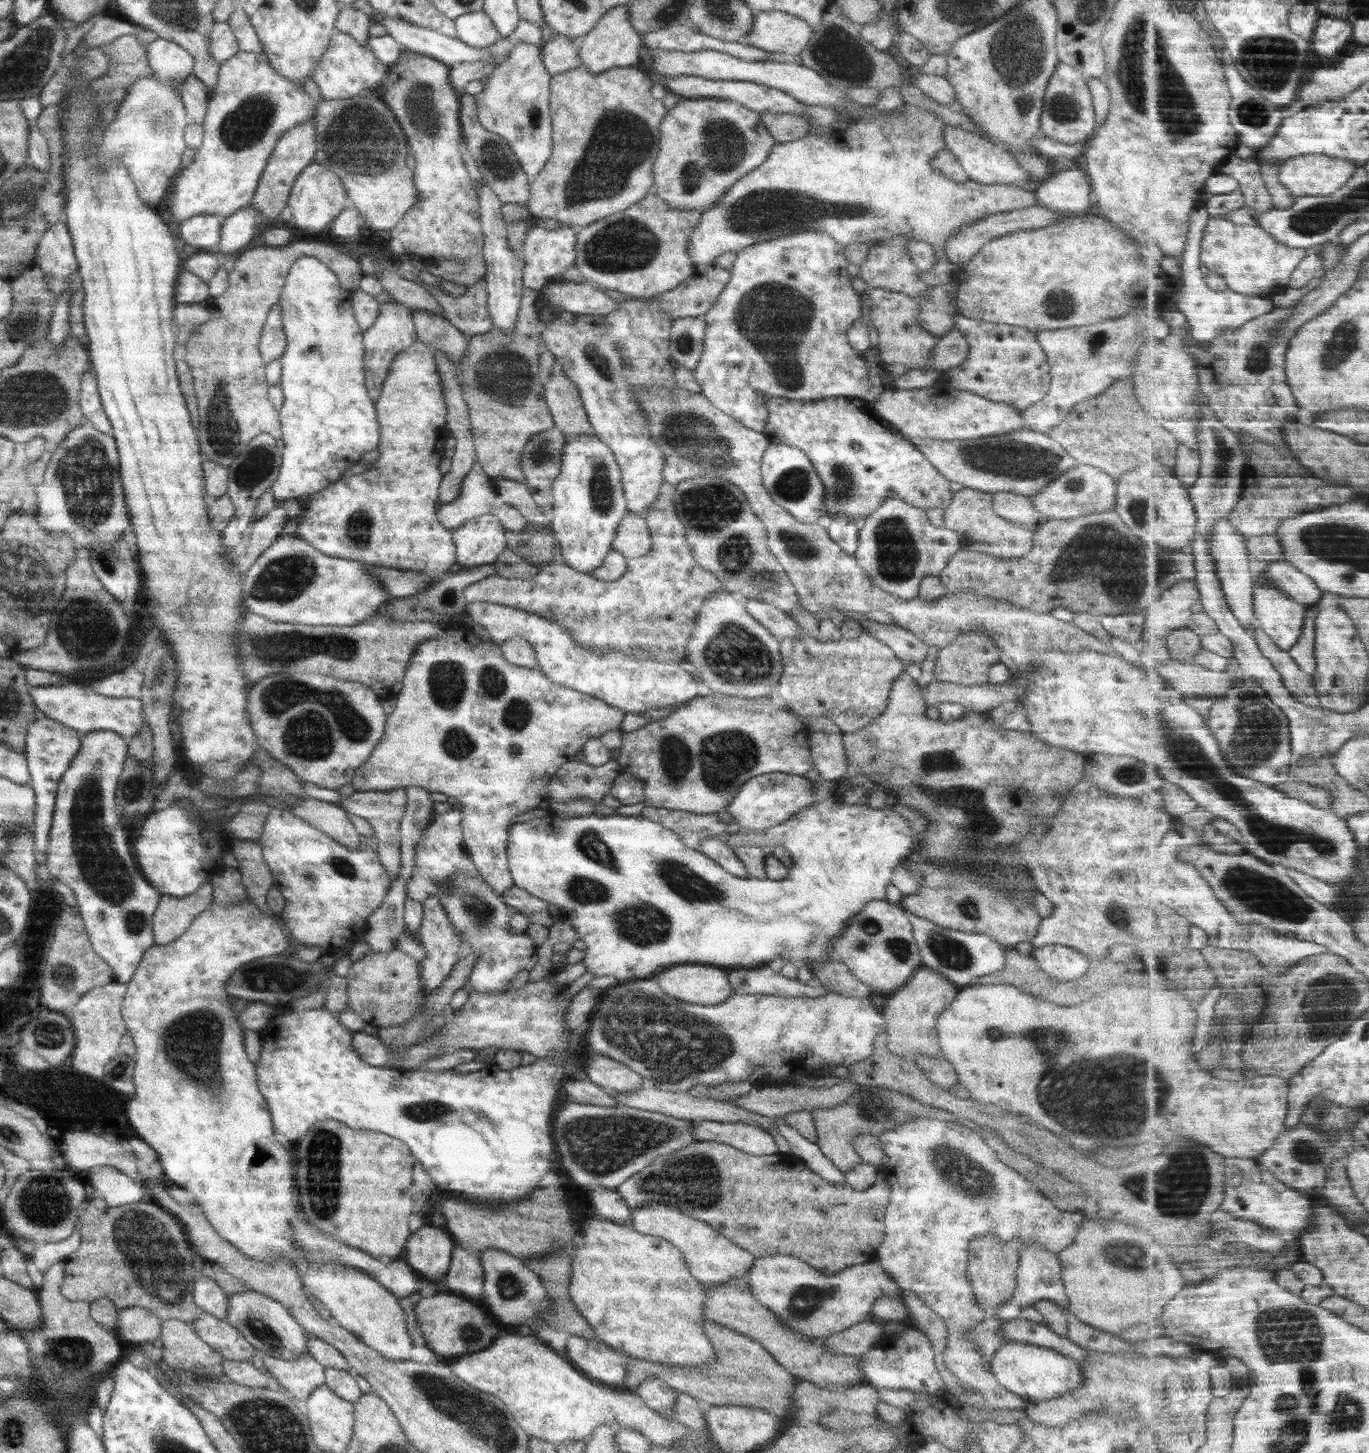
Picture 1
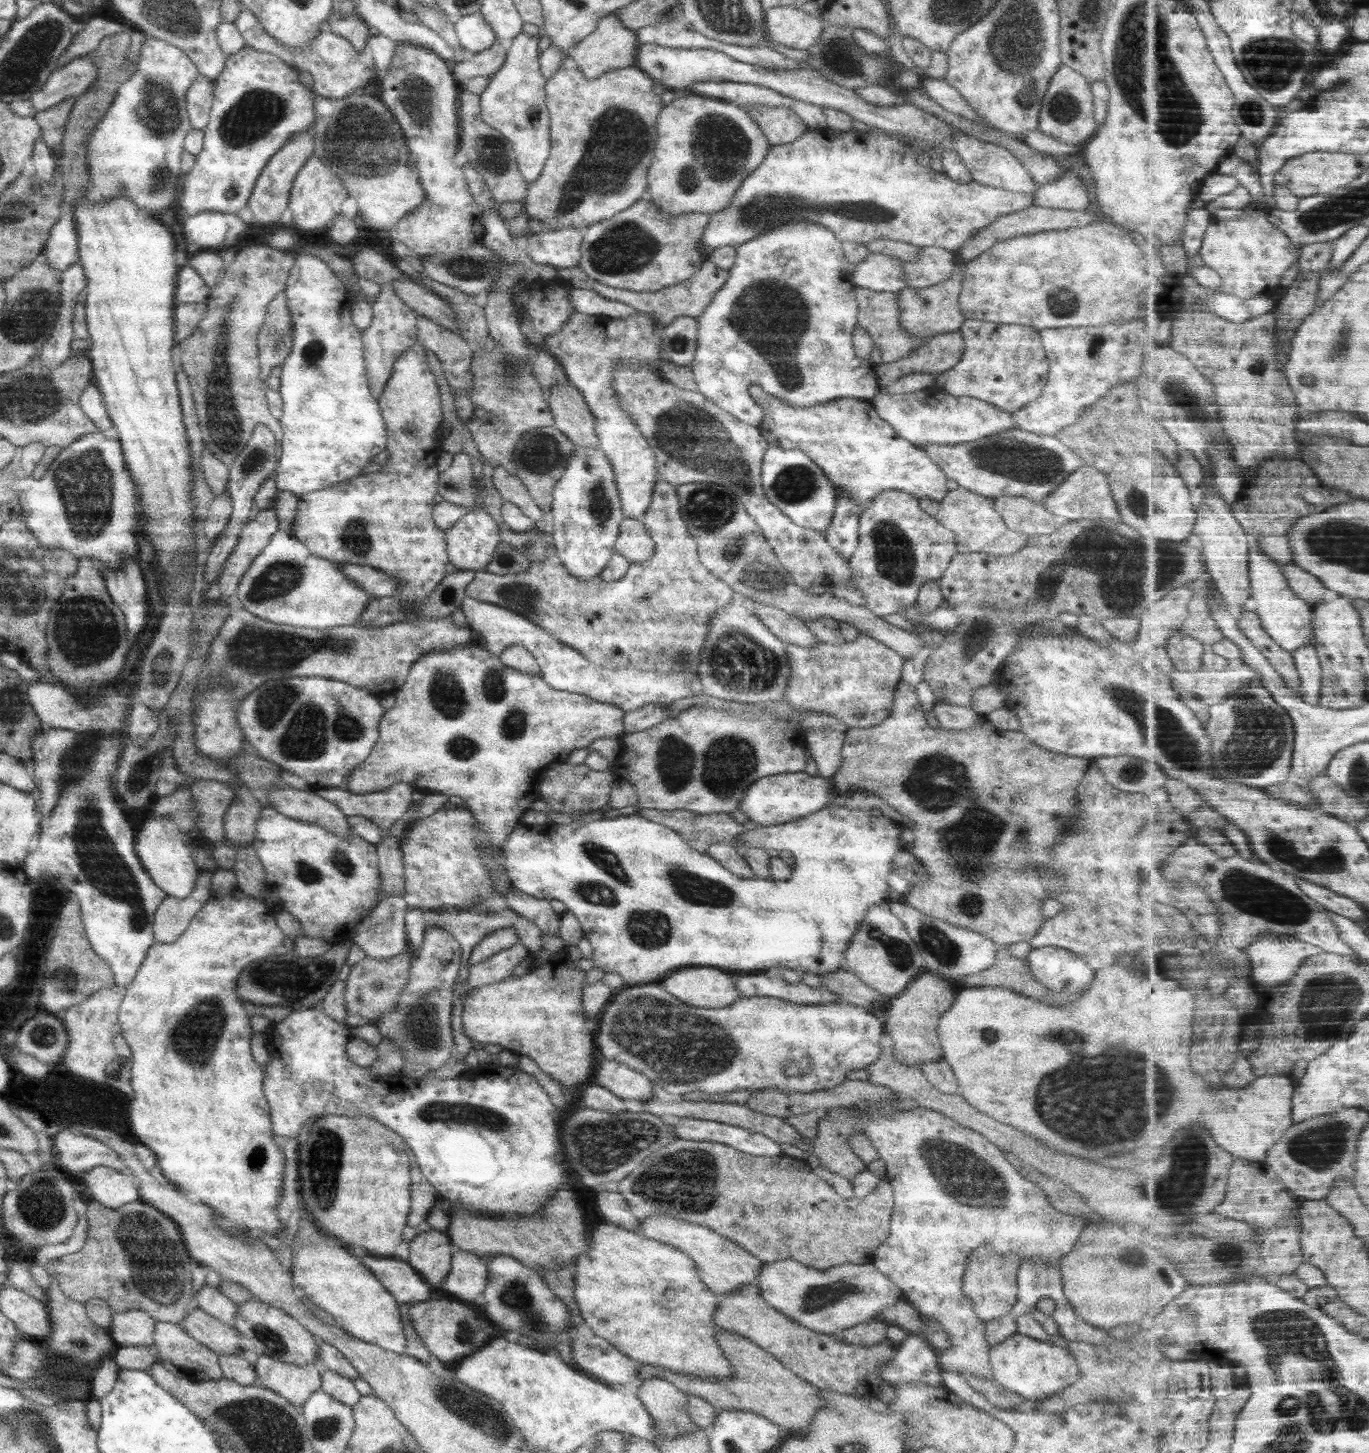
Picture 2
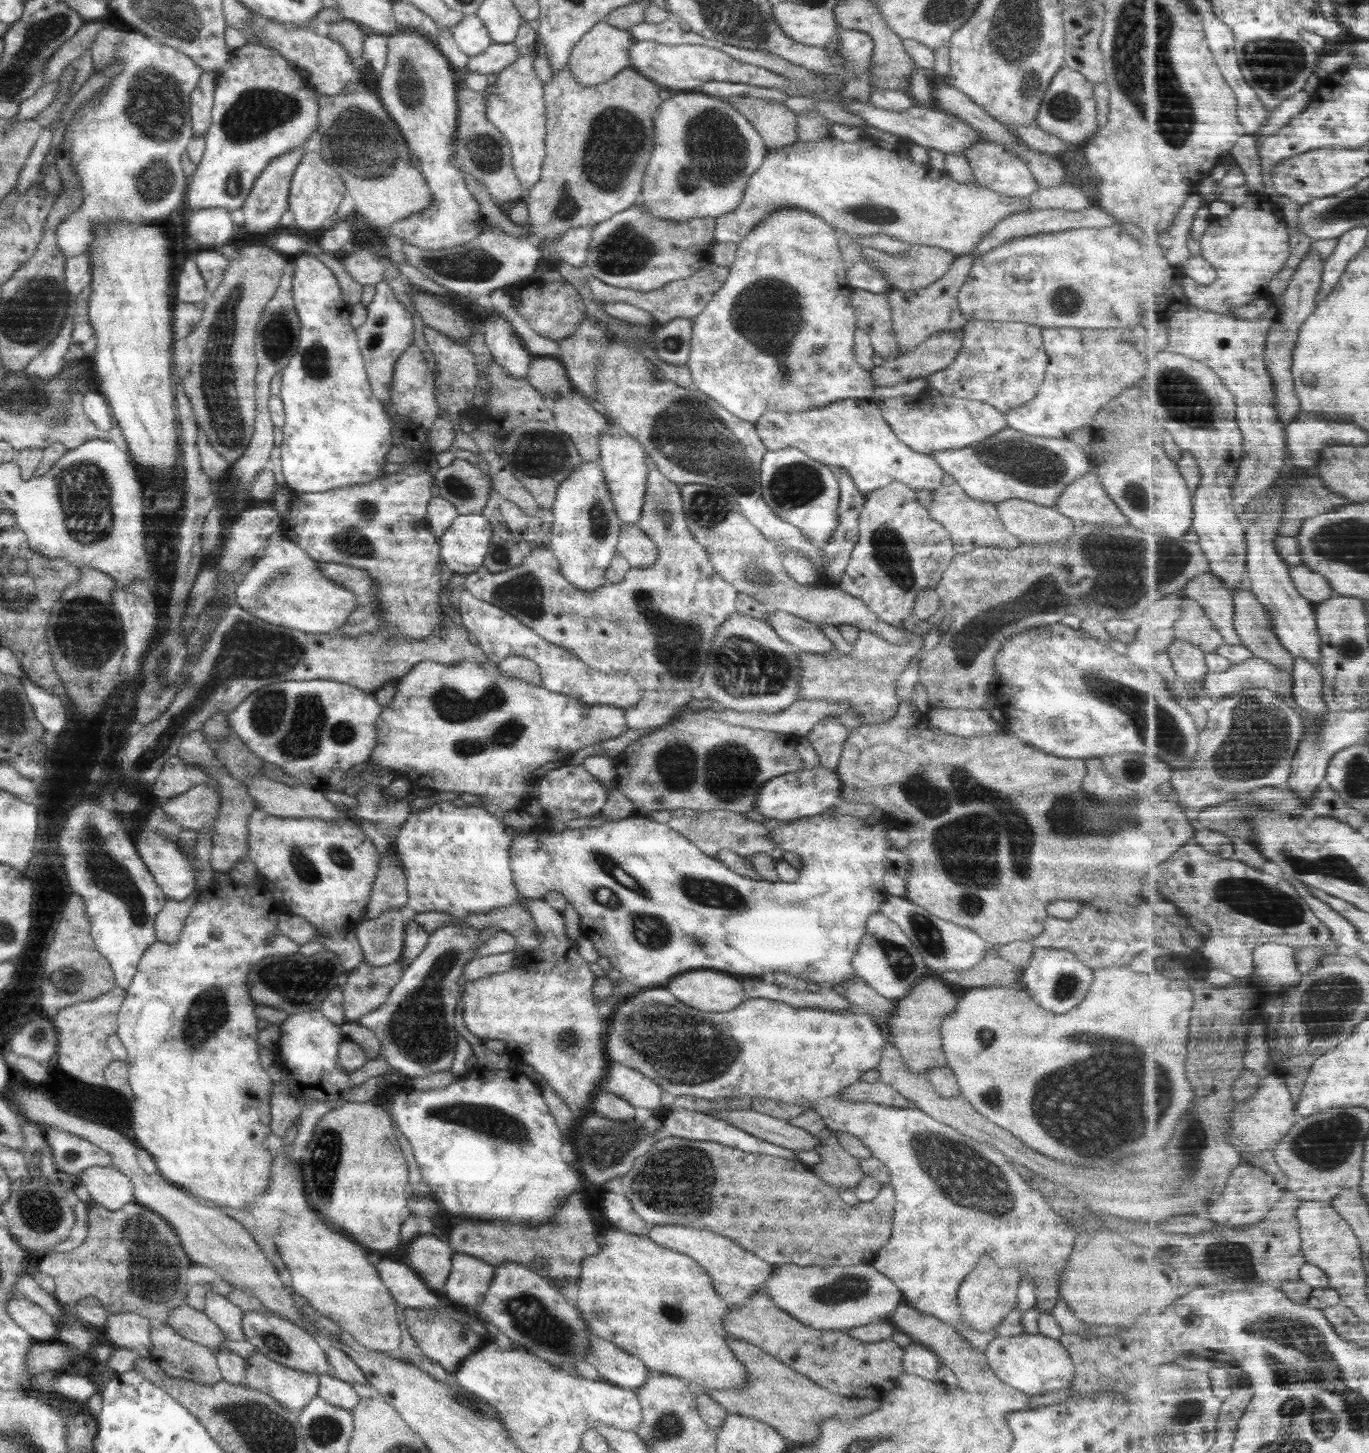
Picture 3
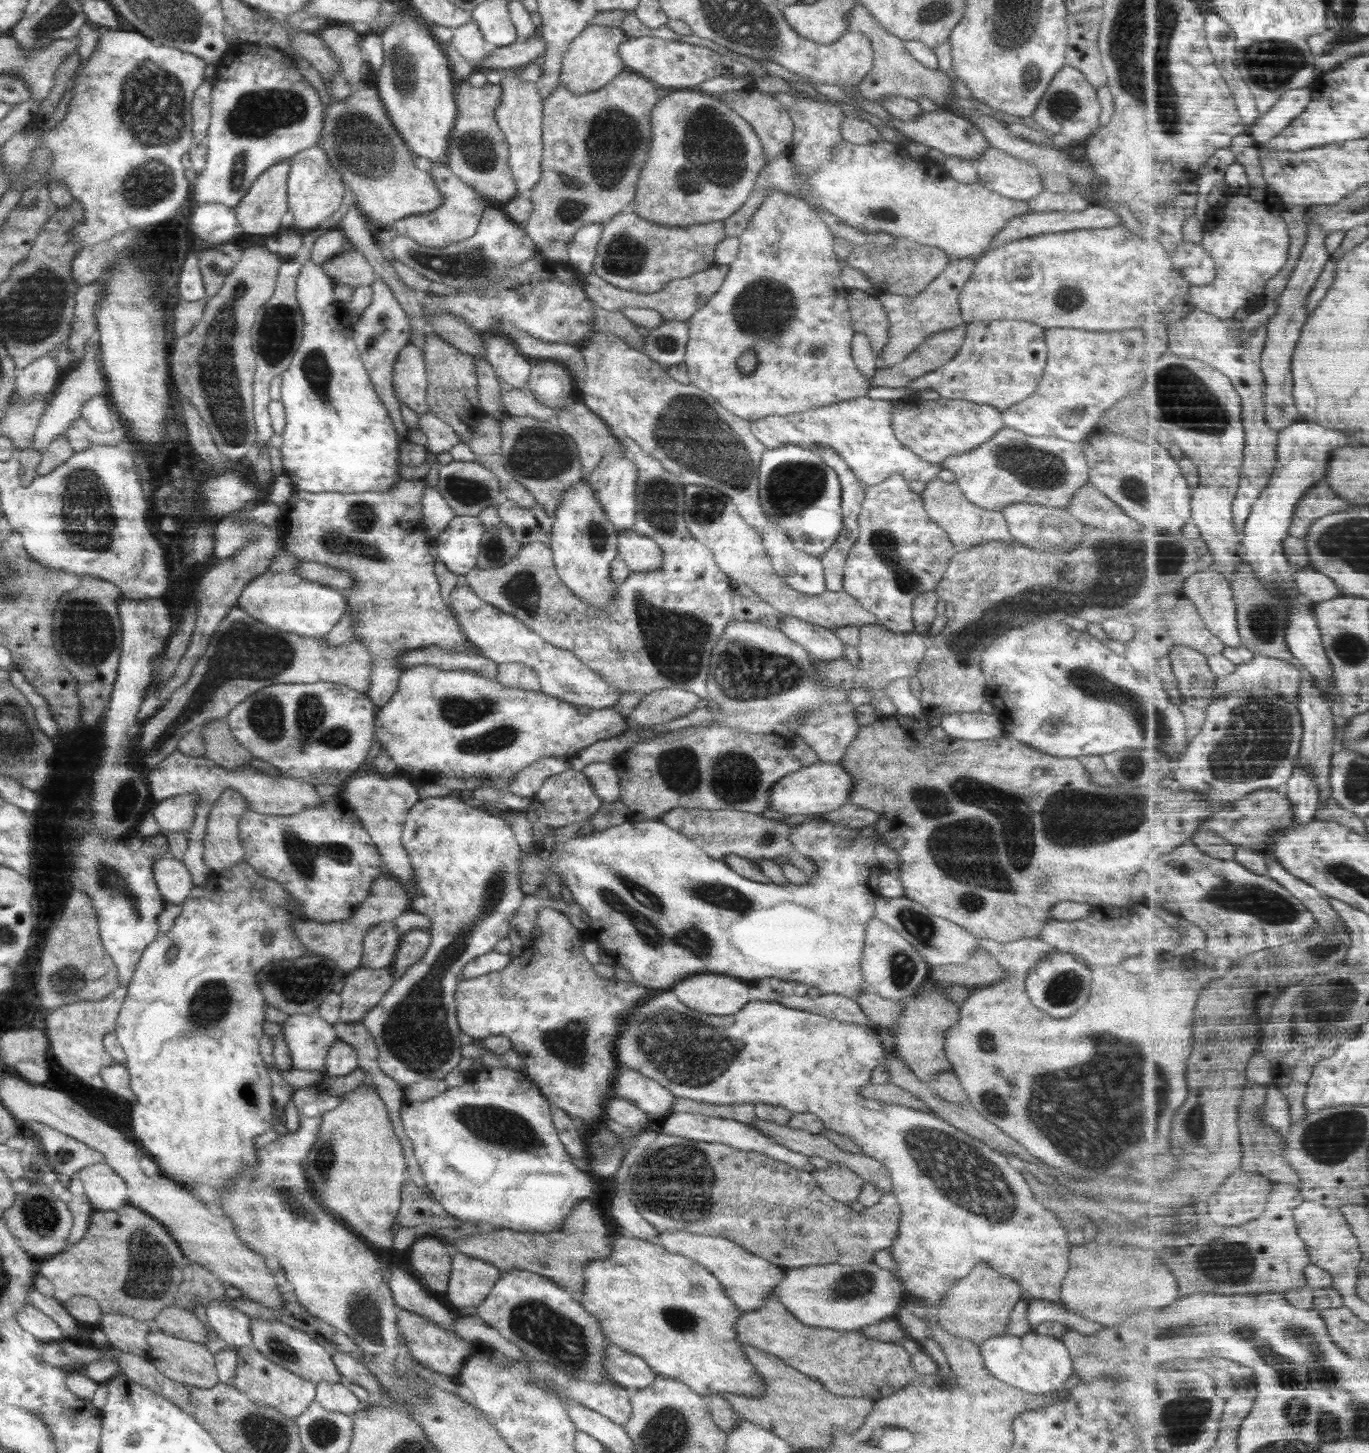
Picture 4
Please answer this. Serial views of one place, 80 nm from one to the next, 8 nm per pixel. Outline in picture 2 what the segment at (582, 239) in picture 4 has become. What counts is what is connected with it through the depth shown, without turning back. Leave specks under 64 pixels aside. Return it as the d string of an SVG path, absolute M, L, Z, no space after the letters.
M576 228L528 233L527 254L534 262L556 268L579 266L583 233Z

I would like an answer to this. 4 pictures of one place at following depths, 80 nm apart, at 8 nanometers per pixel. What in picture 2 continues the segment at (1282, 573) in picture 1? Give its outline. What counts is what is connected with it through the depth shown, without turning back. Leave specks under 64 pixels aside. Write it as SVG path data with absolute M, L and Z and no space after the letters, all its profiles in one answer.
M1294 563L1281 564L1281 566L1284 568L1284 575L1286 575L1287 580L1290 580L1291 586L1298 596L1314 606L1324 602L1329 588L1322 579Z

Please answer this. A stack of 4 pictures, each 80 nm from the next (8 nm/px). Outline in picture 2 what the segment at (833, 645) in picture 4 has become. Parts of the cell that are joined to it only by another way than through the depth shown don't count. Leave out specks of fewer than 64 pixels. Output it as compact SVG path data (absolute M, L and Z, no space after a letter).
M760 603L754 616L758 617L772 634L786 643L797 644L801 647L813 647L822 643L817 636L812 634L811 629L803 623L802 619L780 608Z

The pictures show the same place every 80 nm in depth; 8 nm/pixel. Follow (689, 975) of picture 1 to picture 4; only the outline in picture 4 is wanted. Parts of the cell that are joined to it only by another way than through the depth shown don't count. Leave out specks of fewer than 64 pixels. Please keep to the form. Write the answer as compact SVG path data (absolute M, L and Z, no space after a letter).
M695 974L673 984L672 992L688 1008L710 1016L732 1016L750 1001L746 984L716 974Z

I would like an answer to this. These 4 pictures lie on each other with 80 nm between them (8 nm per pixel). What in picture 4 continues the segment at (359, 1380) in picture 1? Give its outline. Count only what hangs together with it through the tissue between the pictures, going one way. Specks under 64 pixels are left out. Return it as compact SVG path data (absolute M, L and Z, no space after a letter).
M319 1382L315 1401L324 1408L347 1415L353 1415L362 1403L368 1403L370 1393L366 1388L352 1382Z

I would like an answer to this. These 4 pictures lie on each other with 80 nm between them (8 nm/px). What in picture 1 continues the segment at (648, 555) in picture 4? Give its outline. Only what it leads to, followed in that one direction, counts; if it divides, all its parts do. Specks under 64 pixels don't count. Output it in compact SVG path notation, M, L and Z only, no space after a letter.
M627 511L618 525L613 551L617 551L628 560L646 556L650 550L652 538L645 517Z

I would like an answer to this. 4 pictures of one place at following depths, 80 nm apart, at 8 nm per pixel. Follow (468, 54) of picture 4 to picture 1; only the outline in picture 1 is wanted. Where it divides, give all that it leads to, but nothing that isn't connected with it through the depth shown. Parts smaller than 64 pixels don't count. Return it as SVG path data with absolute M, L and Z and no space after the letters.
M480 10L478 12L467 12L457 16L454 20L457 37L474 48L488 48L495 44L501 34L498 32L492 19Z

